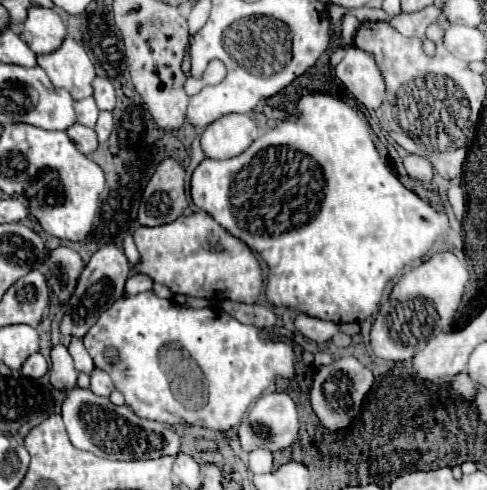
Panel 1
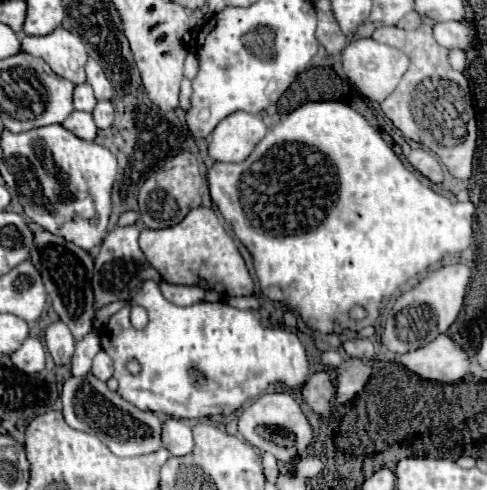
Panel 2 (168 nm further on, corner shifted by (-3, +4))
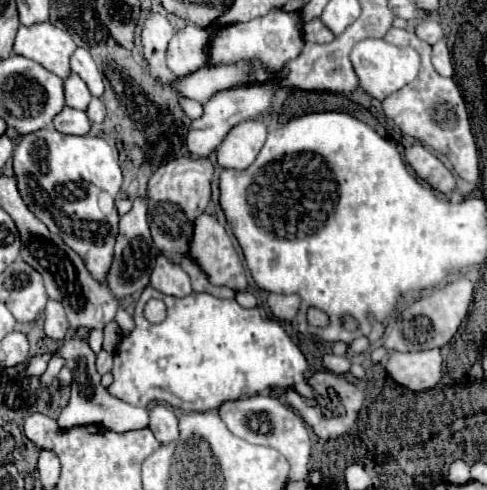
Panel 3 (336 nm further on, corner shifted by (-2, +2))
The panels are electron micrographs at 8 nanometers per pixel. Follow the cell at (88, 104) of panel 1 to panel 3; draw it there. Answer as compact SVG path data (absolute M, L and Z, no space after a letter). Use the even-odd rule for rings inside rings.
M69 74L63 80L63 84L65 84L65 104L77 110L85 110L87 104L91 102L91 92L87 84L77 74Z

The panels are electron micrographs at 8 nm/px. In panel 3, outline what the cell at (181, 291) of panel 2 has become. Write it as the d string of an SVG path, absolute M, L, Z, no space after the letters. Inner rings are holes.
M163 254L157 256L157 264L151 272L149 284L169 296L187 296L191 294L191 280L187 276L187 272L183 272L183 268L179 268L177 264L171 264L171 260L167 260Z

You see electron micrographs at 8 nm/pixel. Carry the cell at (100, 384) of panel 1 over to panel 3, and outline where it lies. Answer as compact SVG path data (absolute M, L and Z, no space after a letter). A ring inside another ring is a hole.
M101 350L101 352L97 354L97 370L99 370L99 374L109 372L109 370L111 370L111 366L113 366L113 356L111 356L109 352Z

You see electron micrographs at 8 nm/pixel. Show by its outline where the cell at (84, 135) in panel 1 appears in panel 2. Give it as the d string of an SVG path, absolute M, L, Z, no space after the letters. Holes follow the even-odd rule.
M72 112L64 122L62 122L62 126L66 128L66 130L70 130L74 136L78 136L78 138L82 138L82 140L88 140L88 142L92 142L94 138L96 138L96 134L98 134L98 128L96 128L96 124L94 124L94 118L92 118L92 114L88 114L88 112Z

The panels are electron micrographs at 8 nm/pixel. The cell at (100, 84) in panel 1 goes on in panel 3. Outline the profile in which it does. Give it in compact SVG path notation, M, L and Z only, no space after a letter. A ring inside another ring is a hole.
M77 48L71 56L71 72L79 74L85 84L89 86L93 96L101 96L103 94L103 76L95 64L95 60L91 58L89 50L85 48Z

